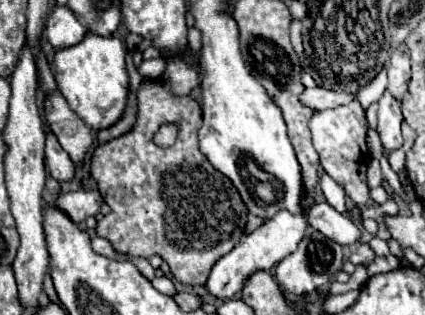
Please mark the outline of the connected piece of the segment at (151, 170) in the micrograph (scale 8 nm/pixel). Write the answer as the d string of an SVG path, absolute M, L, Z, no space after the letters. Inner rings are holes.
M144 81L138 91L138 123L128 135L112 139L100 145L92 157L92 177L104 201L110 205L112 213L98 221L96 233L114 243L116 251L138 257L160 255L168 265L172 275L184 285L206 285L206 277L214 263L224 257L242 239L246 227L248 209L242 203L238 191L220 171L216 171L206 157L200 157L198 149L198 129L202 125L202 111L192 97L174 97L168 93L162 81ZM160 125L178 125L176 143L168 149L154 145L152 137Z

